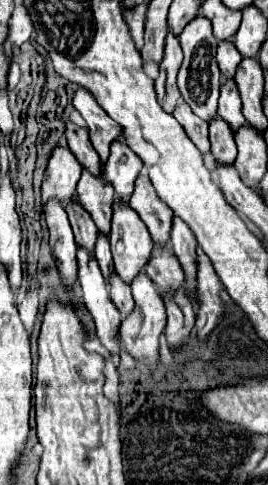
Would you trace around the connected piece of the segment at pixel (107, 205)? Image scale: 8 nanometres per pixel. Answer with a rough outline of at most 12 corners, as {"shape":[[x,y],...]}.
{"shape":[[83,170],[77,202],[109,236],[115,192]]}

